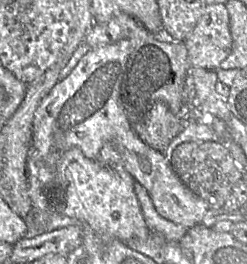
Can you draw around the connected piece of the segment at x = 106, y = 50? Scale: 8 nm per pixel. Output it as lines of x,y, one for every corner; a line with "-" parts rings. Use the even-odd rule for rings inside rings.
128,40
90,48
71,73
52,88
36,109
32,124
31,146
26,162
28,194
31,201
31,209
26,217
30,214
44,213
51,208
47,196
47,187
53,182
57,174
58,163
67,150
76,147
87,158
96,159
103,144
113,142
123,156
126,171
148,191
157,212
161,216
187,228
198,225
202,221
209,209
206,202
181,181
164,153
153,149
140,139
124,112
120,100
120,88
130,52
131,44

